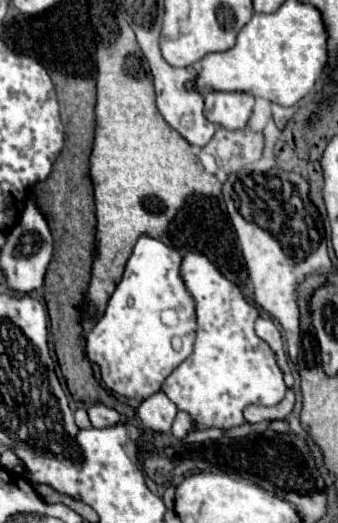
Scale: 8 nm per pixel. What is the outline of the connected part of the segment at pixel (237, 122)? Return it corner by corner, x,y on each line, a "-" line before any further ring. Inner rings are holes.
211,91
205,95
205,115
211,123
229,131
243,129
253,113
255,97
249,93

